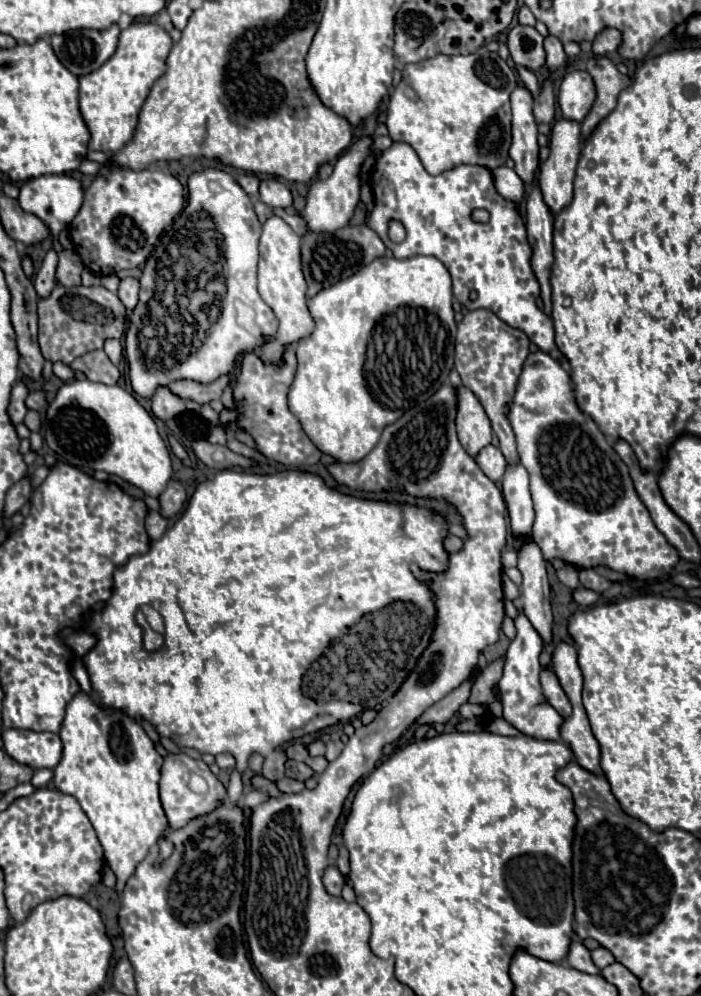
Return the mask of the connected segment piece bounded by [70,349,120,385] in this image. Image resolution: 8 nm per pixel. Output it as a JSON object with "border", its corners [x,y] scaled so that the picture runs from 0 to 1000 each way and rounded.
{"border":[[[143,350],[143,352],[128,352],[123,356],[117,356],[114,360],[106,360],[100,364],[103,370],[120,374],[128,383],[140,383],[140,385],[151,385],[151,387],[165,387],[171,372],[168,368],[163,368],[154,360],[154,356]]]}

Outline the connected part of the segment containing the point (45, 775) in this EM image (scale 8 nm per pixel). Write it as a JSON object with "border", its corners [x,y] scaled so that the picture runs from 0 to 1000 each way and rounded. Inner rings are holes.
{"border":[[[54,772],[49,774],[43,785],[51,791],[63,790],[74,783],[76,779],[77,775],[74,772]]]}

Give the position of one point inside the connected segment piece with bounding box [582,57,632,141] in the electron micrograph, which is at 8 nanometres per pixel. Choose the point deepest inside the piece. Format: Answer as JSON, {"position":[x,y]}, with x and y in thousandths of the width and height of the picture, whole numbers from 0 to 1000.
{"position":[869,81]}

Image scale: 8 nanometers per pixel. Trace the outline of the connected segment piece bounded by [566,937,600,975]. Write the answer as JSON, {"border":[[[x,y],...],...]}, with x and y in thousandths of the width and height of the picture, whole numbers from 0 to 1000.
{"border":[[[825,941],[816,943],[816,949],[813,949],[813,957],[807,961],[807,967],[825,975],[833,975],[839,979],[856,979],[856,973],[845,967],[842,963],[842,955],[827,947]]]}

